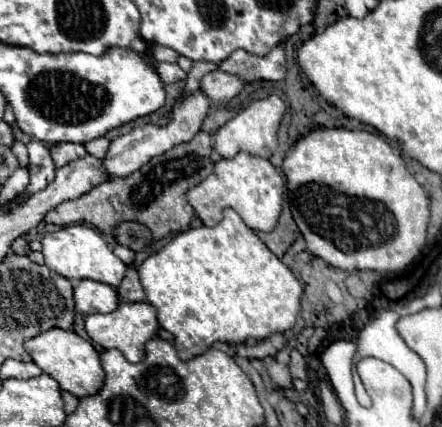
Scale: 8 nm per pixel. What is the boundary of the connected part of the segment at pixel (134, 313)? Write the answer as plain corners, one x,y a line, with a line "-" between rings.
120,301
112,313
86,315
84,327
94,343
102,345
104,349
118,349
130,363
138,363
144,359
144,343
152,339
158,331
158,319
156,319
156,309
144,301
138,303

